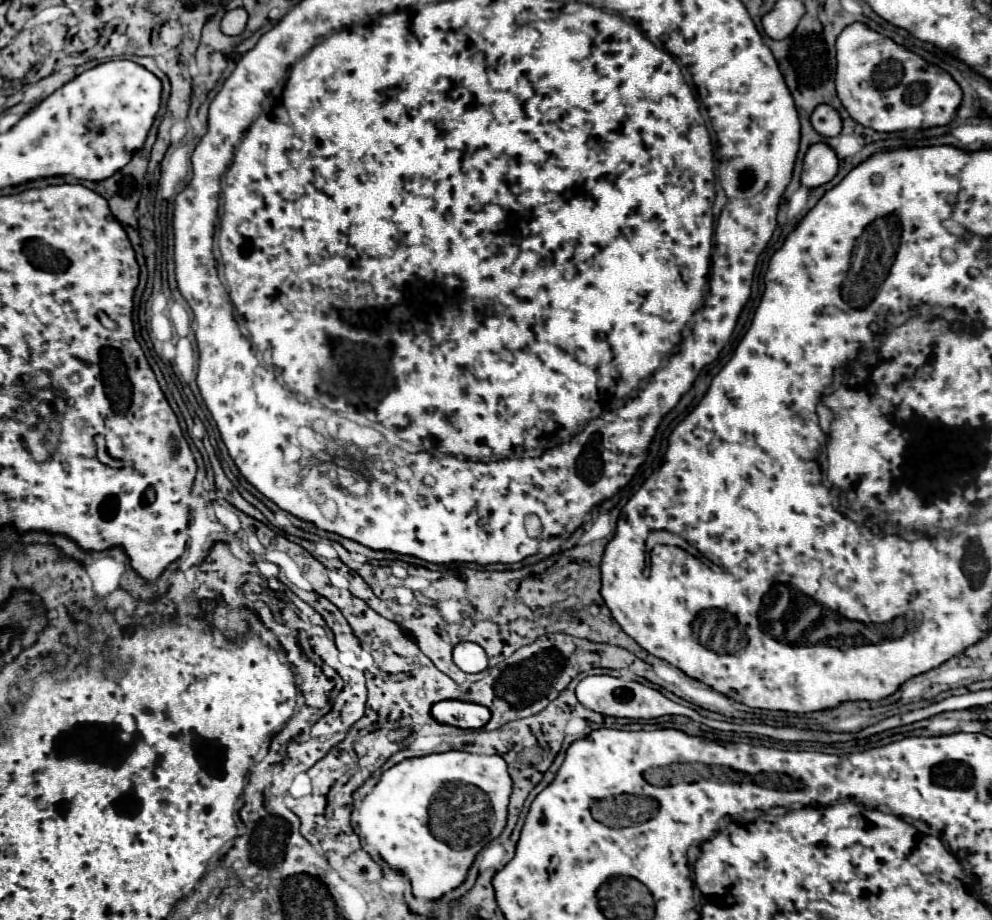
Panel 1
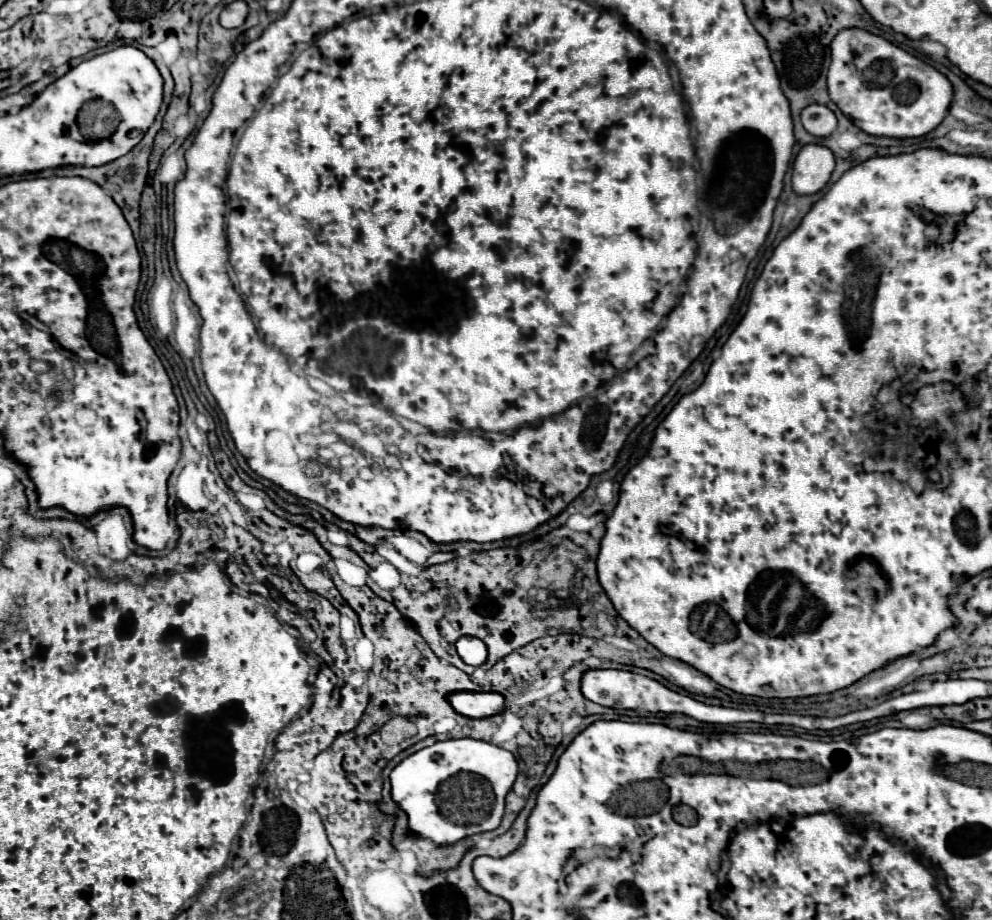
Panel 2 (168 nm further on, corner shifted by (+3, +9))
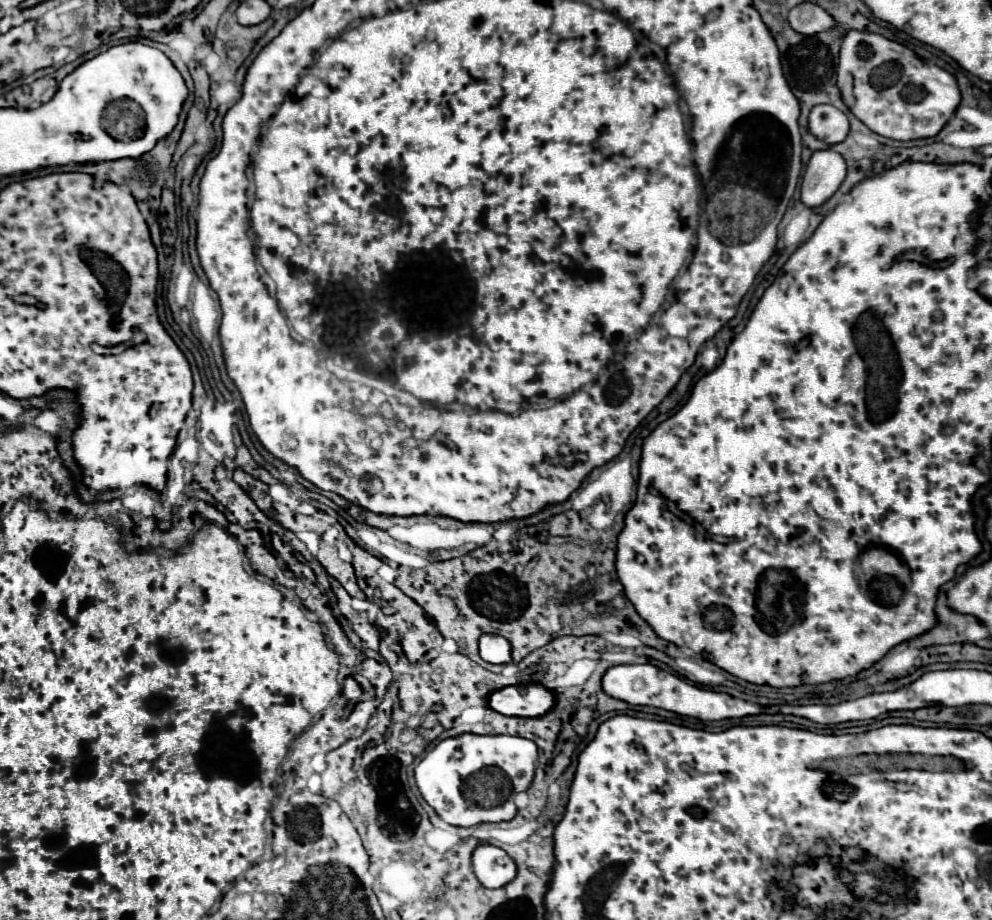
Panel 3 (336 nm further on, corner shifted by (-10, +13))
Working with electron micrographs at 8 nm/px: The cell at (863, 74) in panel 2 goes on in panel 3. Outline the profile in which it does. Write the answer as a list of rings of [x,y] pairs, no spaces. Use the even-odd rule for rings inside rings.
[[[848,31],[840,49],[838,89],[842,101],[866,127],[896,141],[938,135],[960,105],[960,89],[950,73],[924,63],[908,47],[876,33]]]

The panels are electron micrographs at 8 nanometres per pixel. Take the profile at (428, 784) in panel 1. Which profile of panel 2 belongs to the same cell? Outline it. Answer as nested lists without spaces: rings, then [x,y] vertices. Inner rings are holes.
[[[449,739],[437,741],[431,747],[425,747],[409,757],[405,757],[399,765],[393,767],[391,779],[391,799],[407,813],[407,829],[421,843],[419,847],[433,855],[439,847],[451,847],[457,841],[497,829],[505,811],[505,797],[517,777],[517,761],[513,753],[477,739]]]

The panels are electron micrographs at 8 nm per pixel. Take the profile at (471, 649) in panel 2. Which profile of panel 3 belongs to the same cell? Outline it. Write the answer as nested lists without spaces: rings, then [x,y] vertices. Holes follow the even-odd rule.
[[[482,635],[480,637],[480,657],[488,663],[512,663],[510,641],[502,635]]]

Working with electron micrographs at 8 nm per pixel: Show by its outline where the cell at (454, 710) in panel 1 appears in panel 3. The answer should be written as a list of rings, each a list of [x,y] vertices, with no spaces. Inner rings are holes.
[[[522,683],[498,689],[490,695],[490,707],[512,717],[540,717],[554,709],[556,695],[540,683]]]

